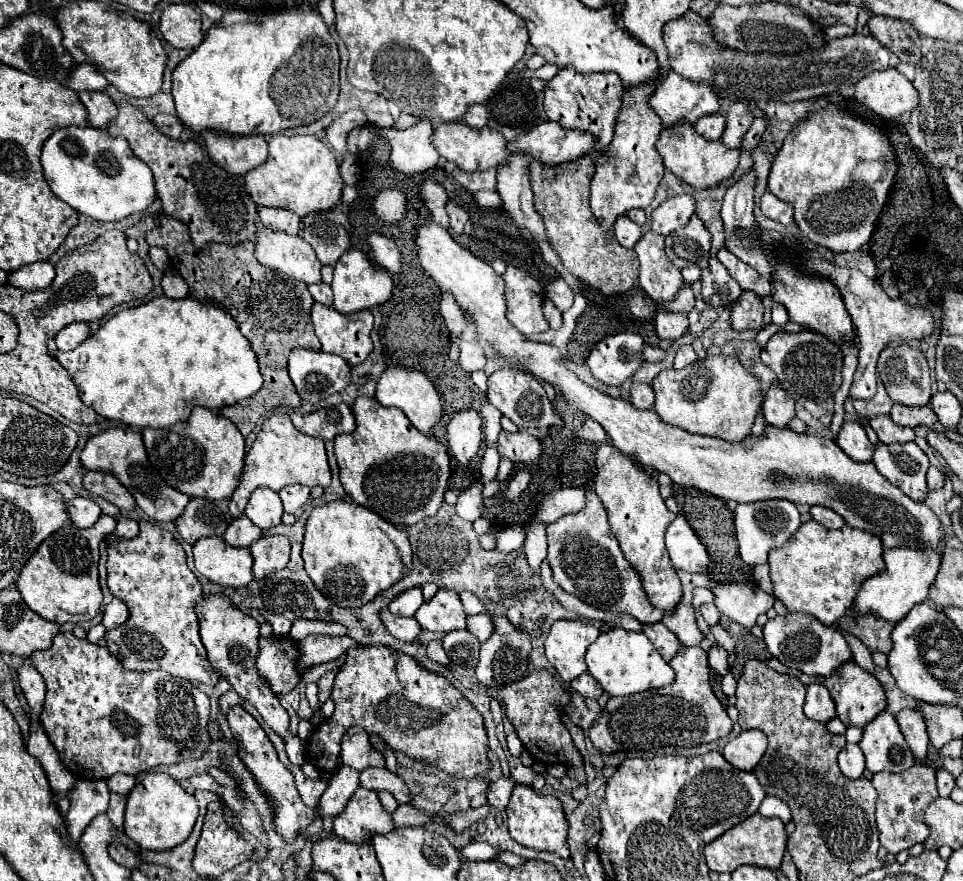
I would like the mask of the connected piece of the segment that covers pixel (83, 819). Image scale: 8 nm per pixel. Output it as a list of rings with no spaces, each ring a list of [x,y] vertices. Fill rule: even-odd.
[[[104,780],[76,782],[76,788],[68,794],[70,810],[66,814],[66,826],[71,839],[78,843],[79,836],[97,815],[106,812],[110,790]]]

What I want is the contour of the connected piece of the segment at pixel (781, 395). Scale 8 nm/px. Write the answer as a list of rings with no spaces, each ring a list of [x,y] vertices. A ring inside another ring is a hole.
[[[772,386],[766,392],[762,414],[770,426],[788,428],[788,422],[796,416],[794,402],[790,400],[790,396],[780,386]]]

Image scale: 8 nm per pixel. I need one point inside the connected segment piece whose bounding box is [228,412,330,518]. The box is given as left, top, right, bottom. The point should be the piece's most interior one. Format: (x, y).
(280, 455)

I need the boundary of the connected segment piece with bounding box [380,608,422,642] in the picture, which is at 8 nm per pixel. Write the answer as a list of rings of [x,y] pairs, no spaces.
[[[388,608],[380,610],[380,620],[384,622],[386,630],[404,642],[414,642],[418,638],[418,634],[422,632],[420,624],[414,618],[404,618],[404,616],[392,616],[392,612],[388,612]]]

